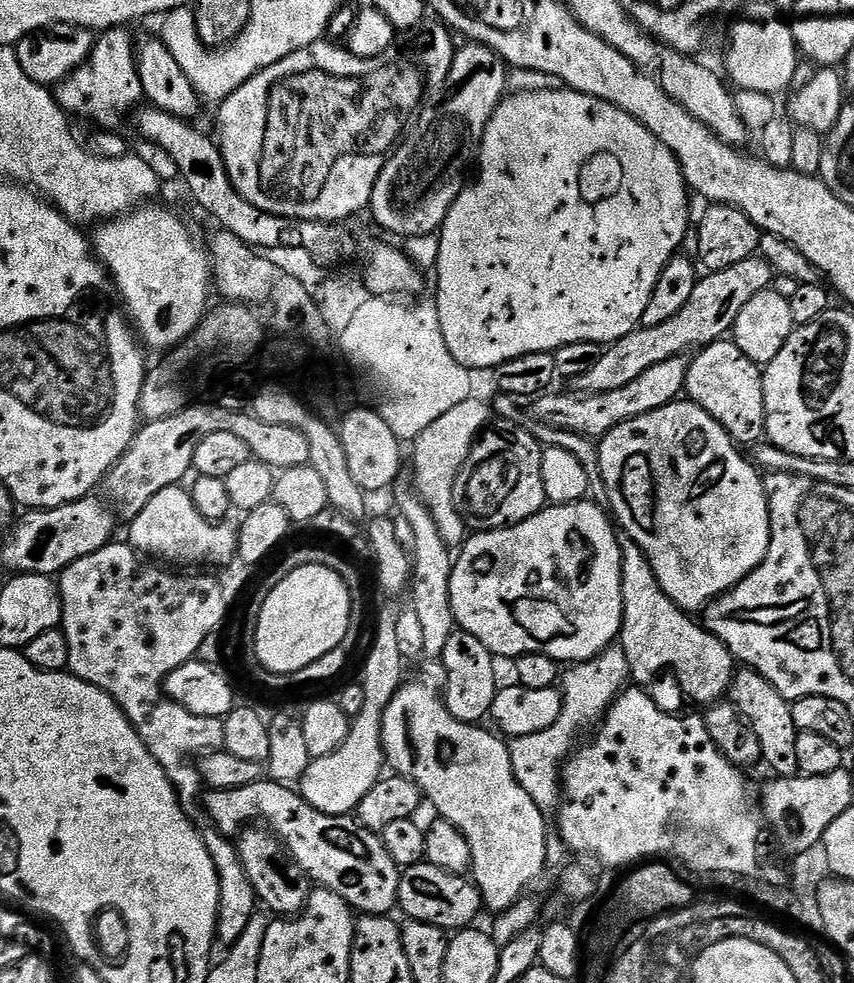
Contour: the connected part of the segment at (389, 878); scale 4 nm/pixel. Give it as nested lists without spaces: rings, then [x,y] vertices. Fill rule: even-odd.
[[[267,778],[255,780],[253,784],[246,786],[238,786],[234,790],[209,791],[203,797],[202,808],[218,831],[229,838],[235,837],[241,829],[253,822],[263,822],[280,839],[293,865],[301,868],[308,875],[309,881],[338,894],[347,902],[348,907],[357,913],[365,916],[386,916],[393,911],[391,908],[397,907],[402,869],[396,865],[394,858],[390,858],[383,839],[351,815],[327,816],[320,813],[314,806],[307,804],[295,787],[278,784]]]

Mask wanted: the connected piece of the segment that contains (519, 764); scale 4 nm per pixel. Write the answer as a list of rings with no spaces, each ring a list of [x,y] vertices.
[[[618,646],[608,648],[602,654],[595,656],[593,660],[584,660],[580,664],[571,665],[563,673],[562,714],[558,722],[550,726],[550,730],[511,737],[508,749],[516,781],[522,786],[522,790],[526,790],[526,794],[530,794],[530,798],[534,798],[537,806],[551,810],[559,805],[562,799],[562,765],[577,743],[576,735],[583,728],[590,727],[591,729],[599,725],[617,696],[629,687],[629,684],[630,662],[626,662],[626,654]]]

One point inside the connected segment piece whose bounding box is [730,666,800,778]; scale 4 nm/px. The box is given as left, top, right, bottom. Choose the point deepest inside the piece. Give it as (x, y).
(769, 714)

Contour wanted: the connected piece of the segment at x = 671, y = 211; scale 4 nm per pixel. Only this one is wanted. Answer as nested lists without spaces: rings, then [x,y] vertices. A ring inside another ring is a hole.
[[[560,91],[564,92],[520,92],[517,96],[505,95],[500,105],[496,107],[496,113],[490,118],[487,126],[484,127],[484,139],[478,145],[480,177],[477,178],[476,184],[469,183],[456,197],[456,201],[452,203],[446,214],[444,225],[438,230],[440,249],[436,252],[436,296],[434,295],[434,303],[438,310],[438,322],[442,326],[442,338],[446,338],[446,346],[450,350],[450,354],[454,354],[454,358],[463,368],[494,370],[500,364],[510,362],[514,358],[522,358],[522,354],[555,353],[556,349],[562,346],[570,346],[570,342],[594,342],[601,346],[607,346],[616,343],[617,340],[626,338],[626,334],[630,334],[635,328],[641,327],[642,314],[646,314],[646,306],[650,306],[650,298],[654,294],[652,274],[658,274],[654,270],[663,270],[672,261],[672,258],[666,258],[658,252],[669,252],[672,256],[677,255],[681,251],[680,243],[683,242],[684,235],[688,232],[688,196],[690,197],[690,189],[684,183],[684,175],[680,169],[680,164],[674,158],[674,154],[670,150],[666,150],[666,146],[662,146],[662,142],[658,142],[658,138],[654,138],[654,134],[650,134],[650,130],[646,130],[646,126],[642,126],[634,118],[630,118],[630,114],[618,110],[610,102],[588,96],[585,92]]]

